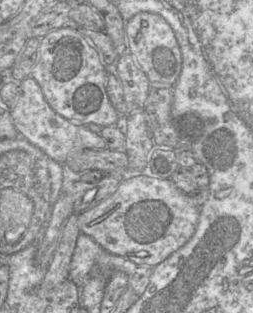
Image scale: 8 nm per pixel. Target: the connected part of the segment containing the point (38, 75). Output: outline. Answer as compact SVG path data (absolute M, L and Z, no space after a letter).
M68 24L50 31L41 38L31 77L40 86L50 107L65 119L76 124L95 123L101 127L120 125L123 117L110 102L106 91L108 68L101 62L97 50L78 28L73 24Z

